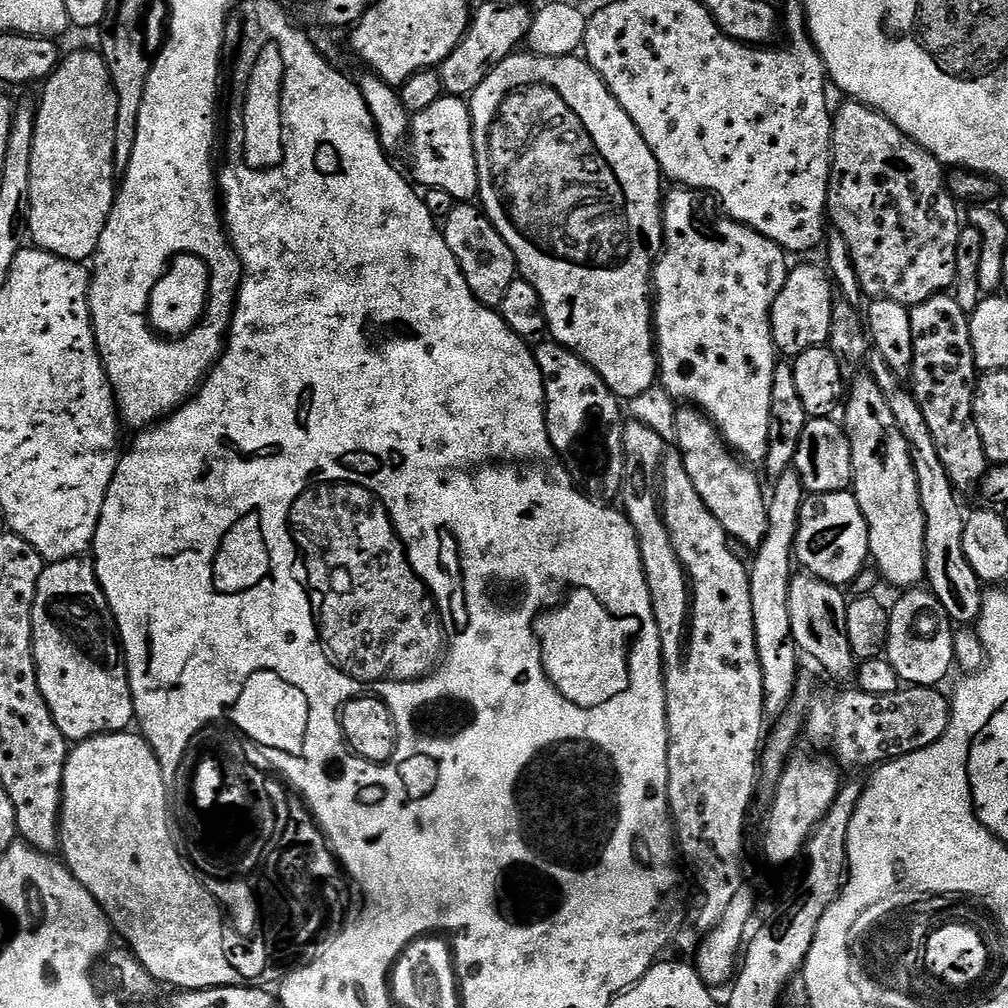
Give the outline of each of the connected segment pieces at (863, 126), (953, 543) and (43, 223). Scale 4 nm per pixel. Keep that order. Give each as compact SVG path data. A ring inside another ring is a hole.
M848 98L843 102L832 121L832 169L826 216L831 227L846 238L846 246L850 246L861 293L872 300L893 300L905 306L947 293L956 282L954 249L958 246L962 216L956 213L958 201L948 193L945 165L902 134L890 118L859 100Z
M873 351L867 357L866 364L872 367L870 375L875 380L878 390L882 390L886 406L890 406L890 414L894 414L894 422L898 430L902 430L902 438L906 438L906 446L912 455L914 474L918 478L918 498L926 522L924 553L927 587L942 604L953 625L975 625L980 618L986 592L974 570L970 570L970 562L962 546L966 512L965 509L960 509L960 500L956 497L959 496L957 489L953 488L946 474L946 466L942 466L942 458L938 458L930 426L926 426L926 418L916 396L906 387L905 381L896 376L894 370L890 370L890 366L886 366L886 358L882 358L880 352Z
M99 51L72 52L61 59L51 76L43 81L44 93L36 108L34 150L30 153L30 202L27 235L35 247L77 262L88 262L96 255L102 230L116 201L118 173L114 162L118 94Z

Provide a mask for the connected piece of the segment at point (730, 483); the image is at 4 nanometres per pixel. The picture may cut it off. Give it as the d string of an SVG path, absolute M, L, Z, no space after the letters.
M680 406L676 409L676 421L674 422L676 431L675 445L680 450L680 457L686 466L686 474L690 474L690 482L694 482L694 490L698 490L698 498L718 518L722 530L737 545L745 544L749 550L755 550L766 538L768 529L768 501L766 492L760 489L760 480L755 476L753 469L745 461L741 460L735 452L729 448L720 436L720 430L695 406Z

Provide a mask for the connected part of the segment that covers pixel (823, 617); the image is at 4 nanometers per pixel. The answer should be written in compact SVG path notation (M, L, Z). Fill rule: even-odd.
M793 575L790 582L790 630L797 649L805 657L813 656L826 675L836 680L848 680L857 675L858 661L850 650L850 638L846 638L848 600L840 592L843 591L837 585L828 584L816 576Z

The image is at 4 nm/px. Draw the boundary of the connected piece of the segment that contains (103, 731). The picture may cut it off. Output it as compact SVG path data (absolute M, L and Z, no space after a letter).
M71 556L69 560L51 561L38 578L38 590L32 611L32 657L42 698L62 734L70 742L89 740L133 727L134 698L128 681L128 665L120 642L108 599L96 577L91 559Z

